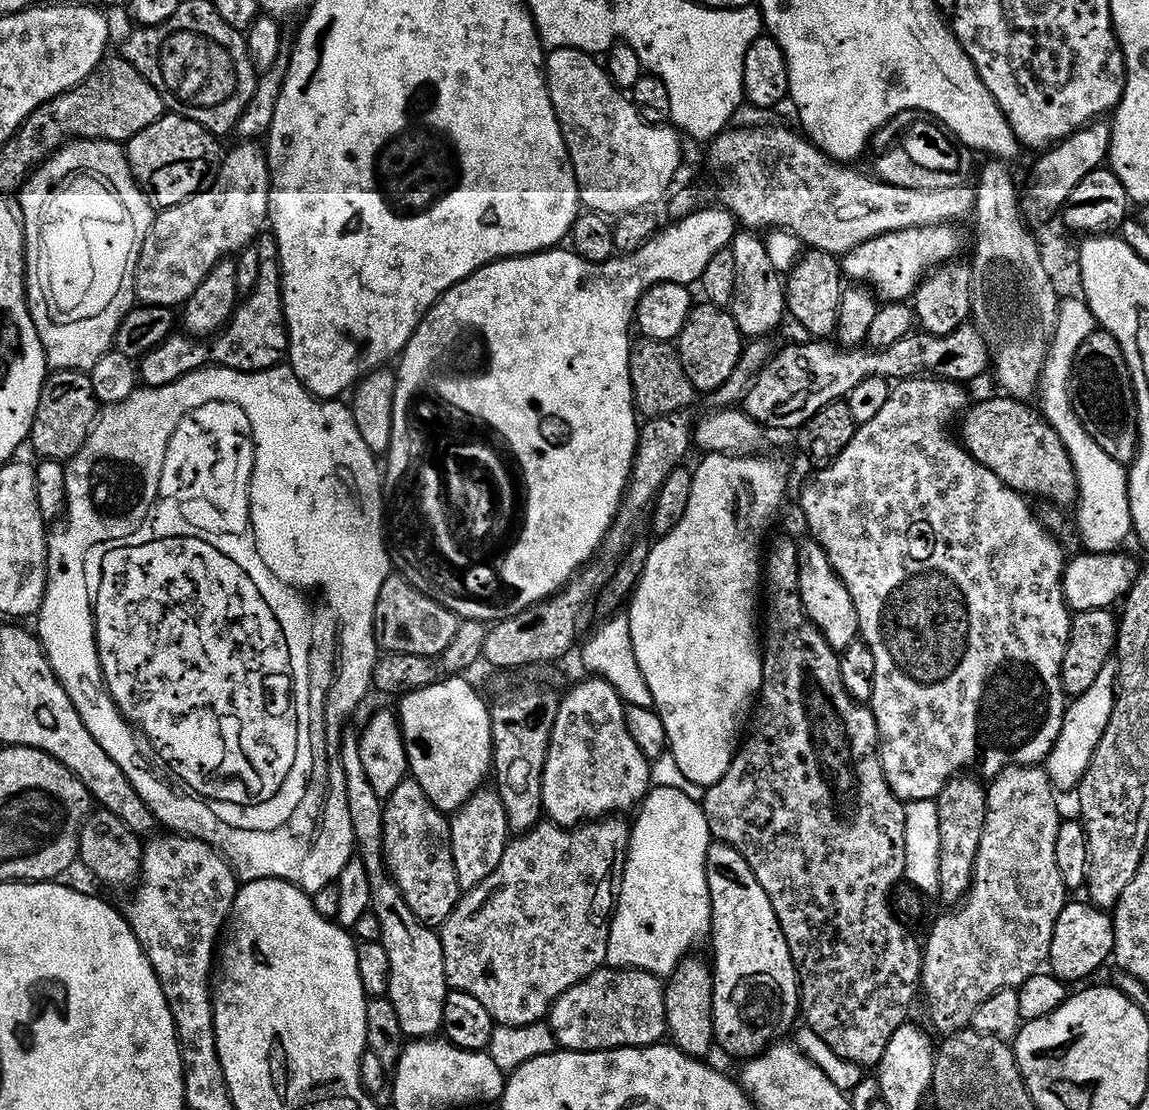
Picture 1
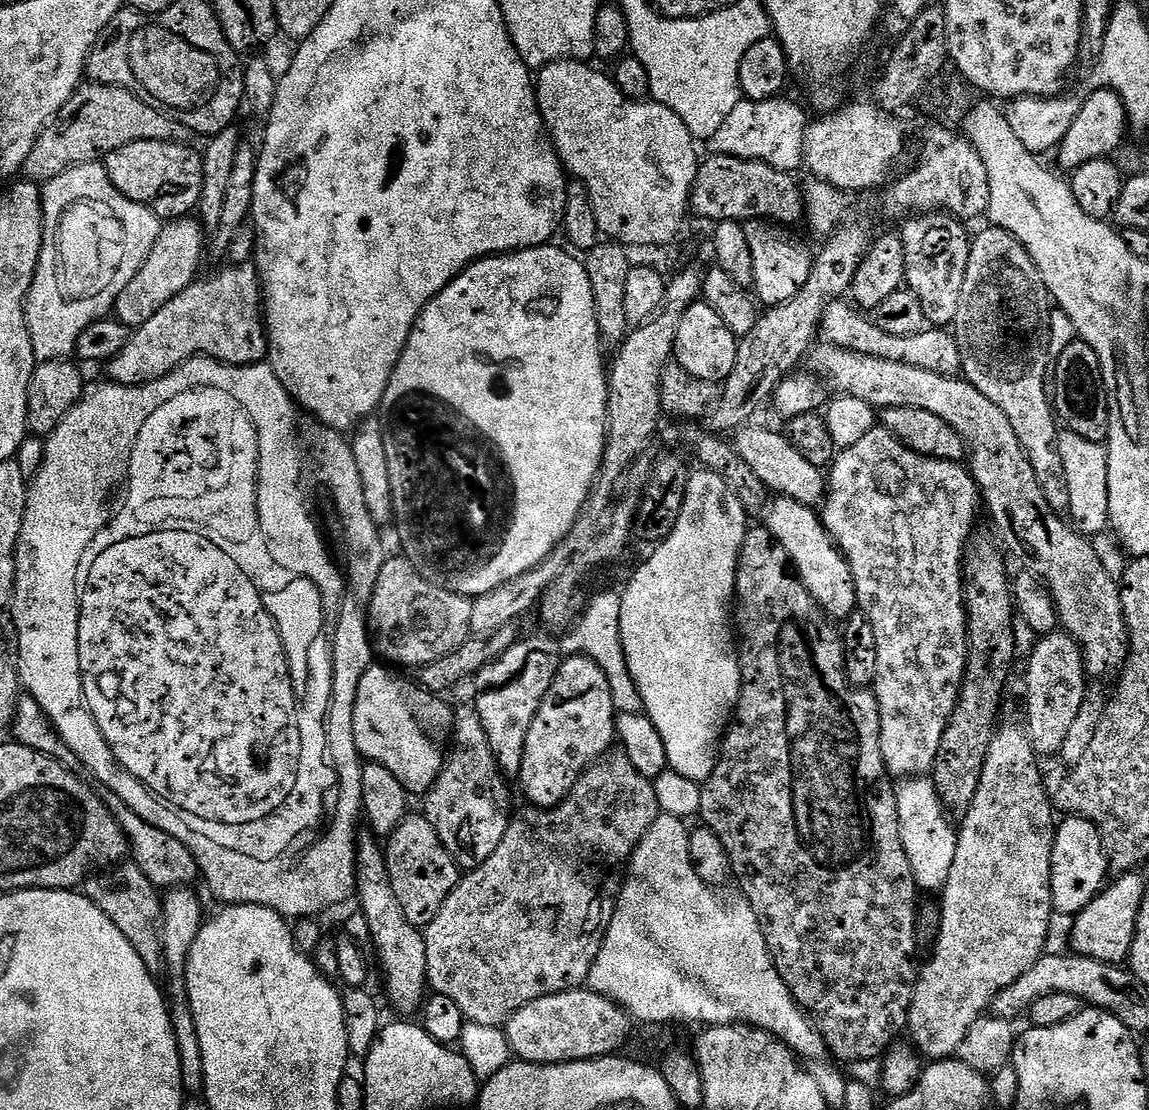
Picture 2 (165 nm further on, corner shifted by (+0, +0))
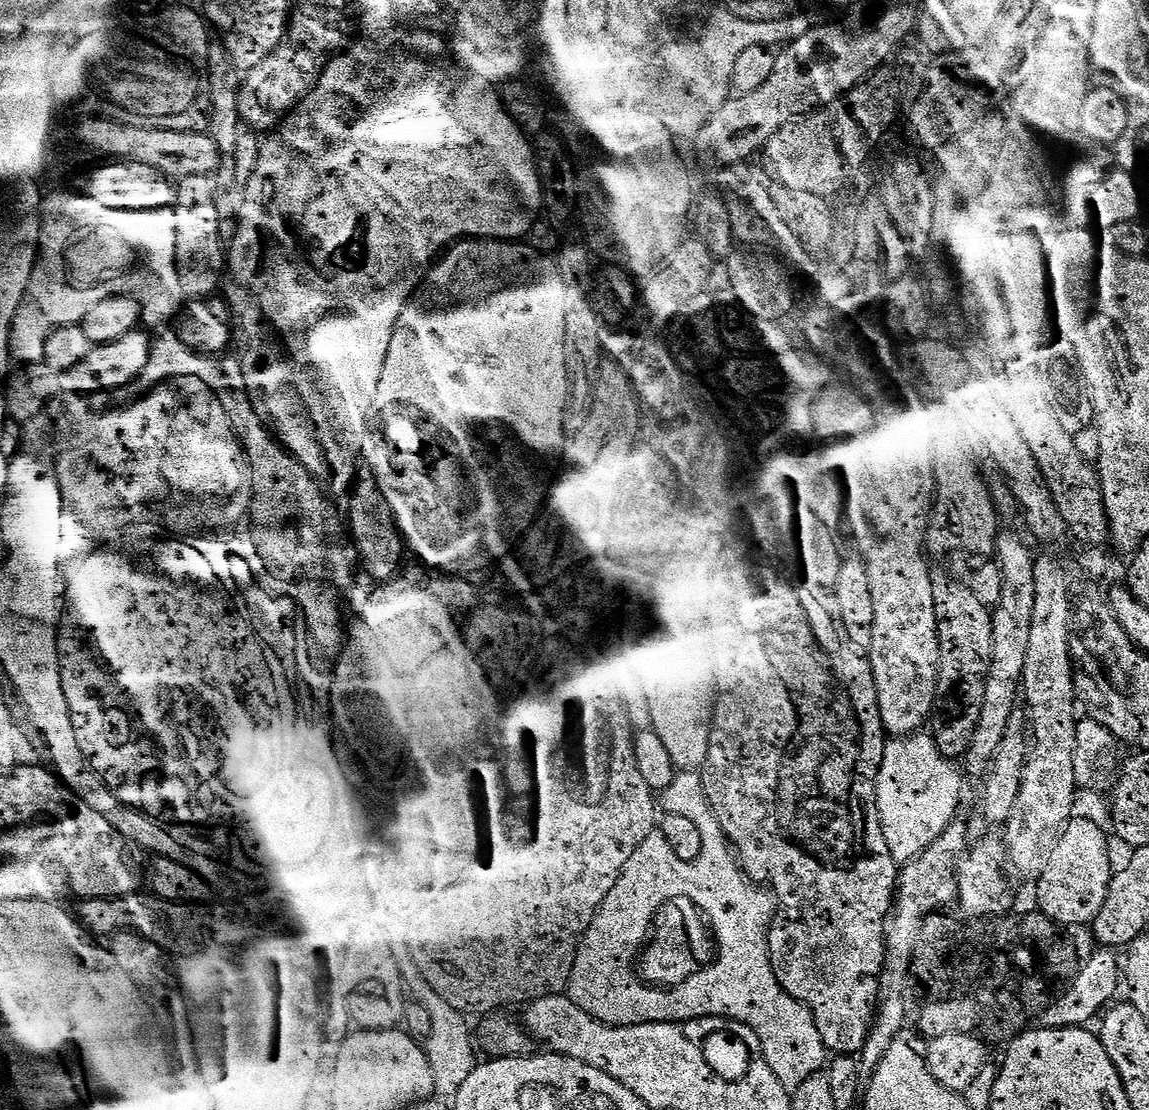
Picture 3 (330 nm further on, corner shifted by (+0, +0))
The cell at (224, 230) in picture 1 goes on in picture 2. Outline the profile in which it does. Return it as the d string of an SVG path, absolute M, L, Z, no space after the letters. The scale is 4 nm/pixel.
M188 216L169 221L161 229L146 262L116 299L113 311L119 322L134 330L139 328L148 322L166 302L170 302L170 299L176 297L197 279L202 250L206 248L206 238L204 240L202 234L204 230L200 222Z

